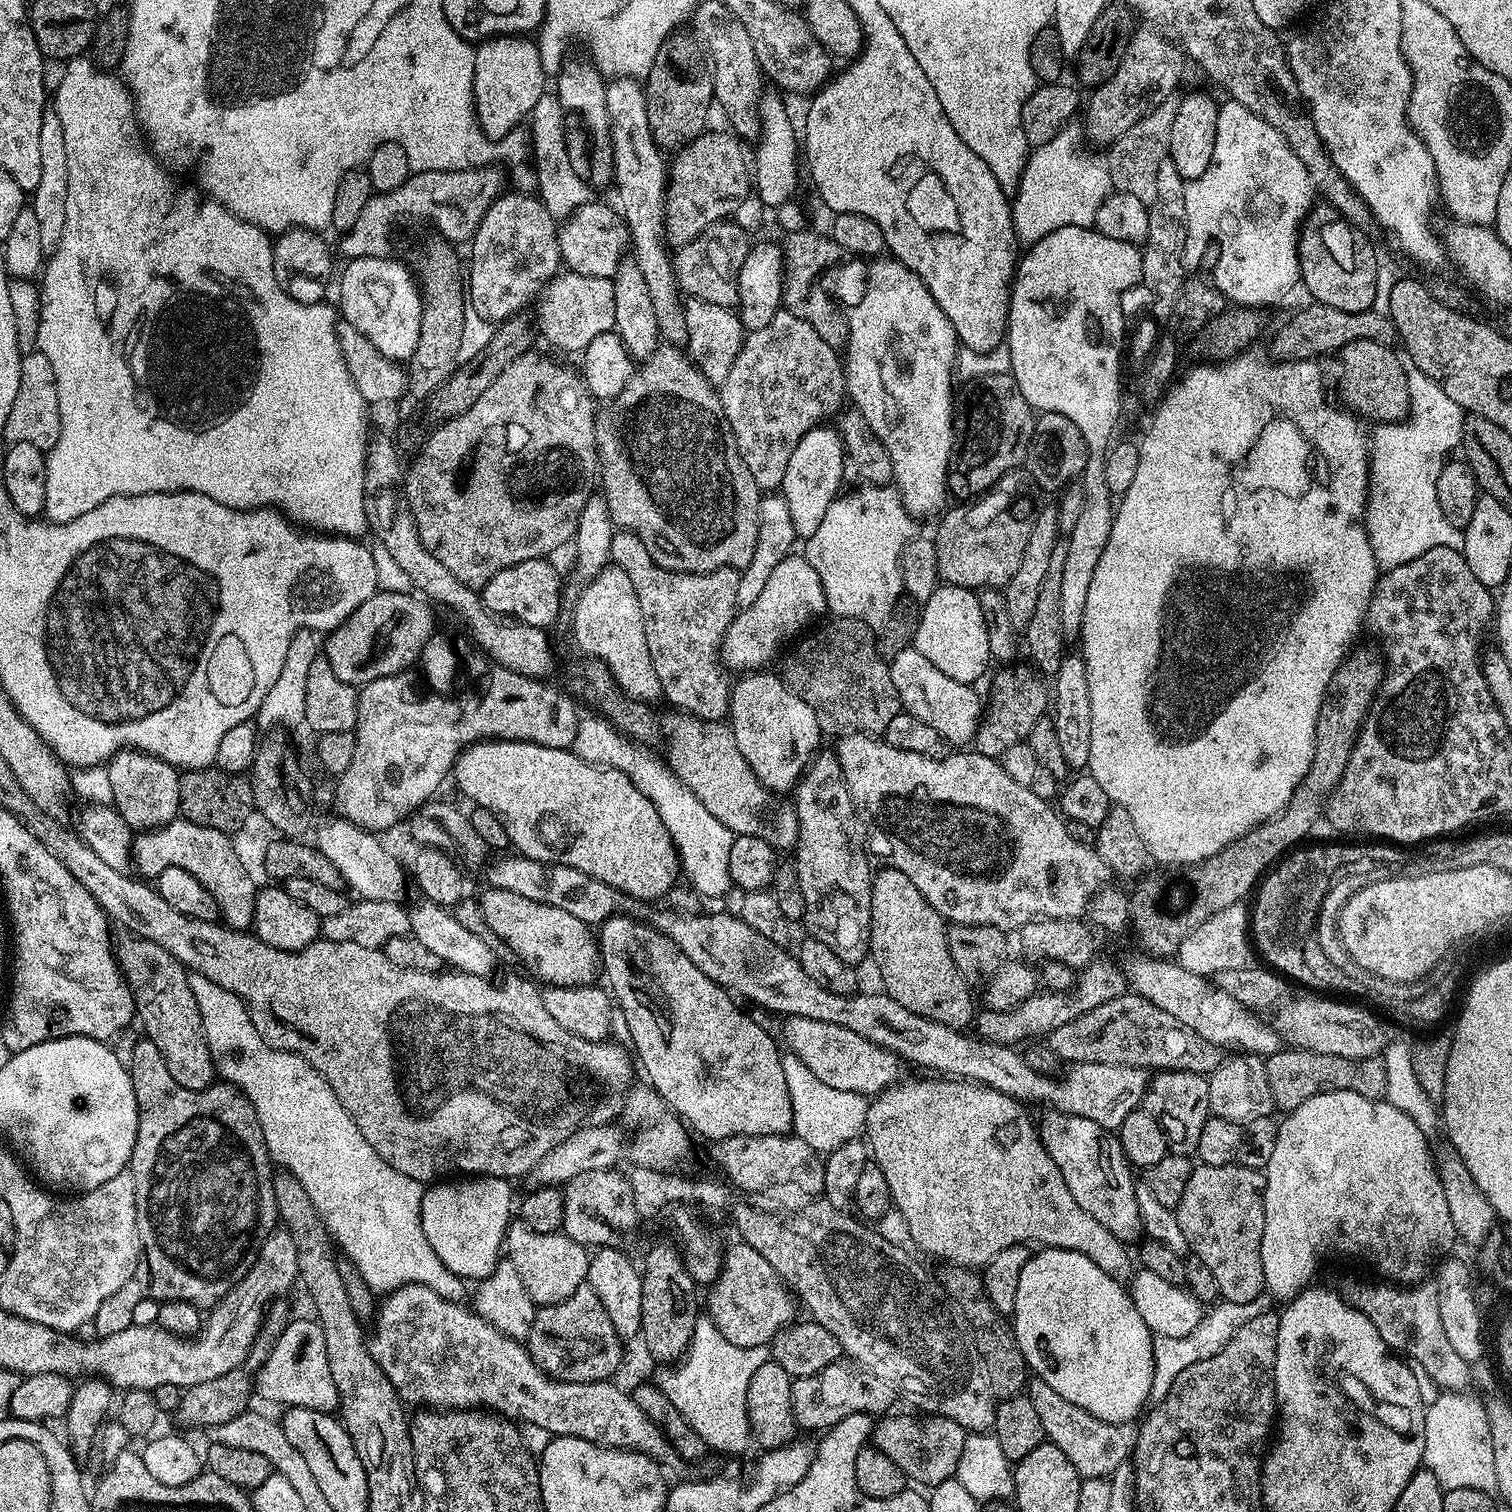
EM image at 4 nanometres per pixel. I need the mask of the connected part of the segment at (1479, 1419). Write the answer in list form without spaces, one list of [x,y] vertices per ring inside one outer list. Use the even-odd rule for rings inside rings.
[[[1443,1391],[1438,1398],[1425,1407],[1423,1465],[1439,1482],[1440,1488],[1474,1489],[1483,1493],[1497,1493],[1497,1474],[1494,1469],[1493,1442],[1490,1441],[1490,1426],[1487,1409],[1467,1393]]]

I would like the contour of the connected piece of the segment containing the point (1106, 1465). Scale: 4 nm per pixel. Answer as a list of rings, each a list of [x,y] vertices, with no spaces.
[[[1039,1378],[1029,1379],[1026,1394],[1030,1398],[1038,1419],[1042,1421],[1042,1430],[1047,1443],[1058,1446],[1066,1458],[1078,1470],[1085,1480],[1090,1478],[1111,1478],[1118,1466],[1126,1463],[1130,1456],[1130,1440],[1124,1437],[1125,1429],[1119,1424],[1102,1422],[1102,1418],[1094,1418],[1094,1414],[1086,1414],[1082,1406],[1074,1406],[1074,1402],[1066,1402],[1062,1394]]]

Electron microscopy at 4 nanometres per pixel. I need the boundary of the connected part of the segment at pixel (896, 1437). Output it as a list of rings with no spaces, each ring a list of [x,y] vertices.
[[[935,1414],[921,1415],[921,1420],[915,1420],[912,1416],[892,1415],[875,1421],[870,1437],[874,1447],[886,1454],[886,1458],[898,1462],[898,1470],[902,1470],[909,1481],[917,1480],[920,1484],[935,1486],[953,1479],[958,1470],[958,1458],[962,1458],[966,1435],[964,1428],[950,1418]]]

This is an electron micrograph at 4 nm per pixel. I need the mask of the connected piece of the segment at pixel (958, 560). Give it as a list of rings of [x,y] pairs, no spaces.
[[[1017,470],[1007,472],[979,498],[957,503],[957,508],[949,507],[939,517],[940,529],[934,533],[941,581],[973,590],[1004,589],[1018,571],[1034,518],[1038,518],[1042,507],[1040,499],[1042,493],[1027,472]]]

